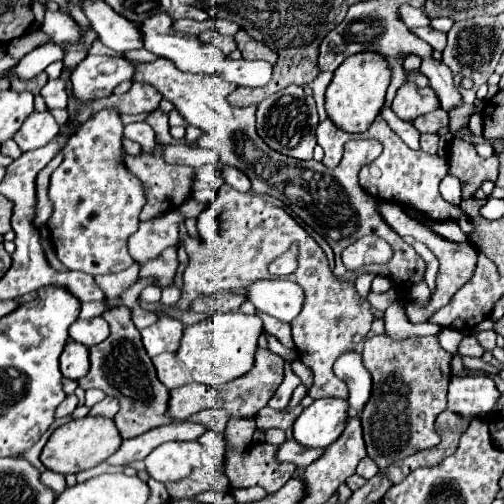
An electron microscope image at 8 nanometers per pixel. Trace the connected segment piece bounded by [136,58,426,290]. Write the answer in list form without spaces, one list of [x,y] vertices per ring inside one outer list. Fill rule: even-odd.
[[[158,58],[156,62],[144,64],[140,72],[136,72],[138,82],[152,84],[166,100],[174,102],[176,110],[186,118],[188,124],[198,126],[204,130],[204,134],[198,138],[198,146],[202,148],[214,148],[222,152],[222,164],[234,166],[242,170],[250,182],[254,194],[272,196],[276,200],[282,200],[292,212],[302,218],[310,228],[314,228],[334,250],[336,256],[336,268],[334,276],[340,282],[356,282],[364,270],[374,276],[384,276],[392,280],[398,290],[412,288],[426,276],[426,262],[416,254],[416,250],[406,244],[392,228],[388,228],[382,220],[382,216],[376,212],[376,200],[372,196],[366,196],[366,192],[358,184],[358,168],[364,164],[370,164],[376,160],[382,152],[382,144],[374,140],[352,140],[346,144],[344,158],[336,166],[336,170],[324,168],[322,162],[316,160],[296,160],[290,156],[284,156],[276,150],[272,150],[258,134],[256,134],[256,108],[236,108],[228,104],[228,94],[236,90],[236,84],[230,84],[226,80],[220,80],[218,76],[208,74],[190,74],[176,68],[176,64],[168,58]],[[366,234],[376,234],[384,238],[394,248],[394,258],[384,266],[370,266],[362,270],[346,270],[342,266],[340,254],[346,246],[354,244],[358,238]]]

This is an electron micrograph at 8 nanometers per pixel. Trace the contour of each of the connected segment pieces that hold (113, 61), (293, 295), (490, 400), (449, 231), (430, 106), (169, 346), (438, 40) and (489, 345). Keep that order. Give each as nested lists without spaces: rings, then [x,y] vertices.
[[[86,56],[70,76],[74,96],[78,100],[110,96],[120,82],[132,80],[134,72],[136,62],[126,56]]]
[[[286,278],[254,280],[244,290],[246,300],[250,300],[260,312],[270,314],[282,322],[292,322],[304,302],[302,288]]]
[[[452,376],[450,384],[448,384],[448,410],[466,416],[466,418],[484,418],[486,422],[496,420],[498,412],[498,400],[500,400],[502,392],[496,388],[494,380],[488,376]]]
[[[424,220],[430,228],[436,228],[436,232],[440,232],[446,240],[452,240],[452,242],[464,242],[466,240],[466,234],[460,230],[460,226],[456,222],[440,222],[440,224],[432,224],[430,220]]]
[[[414,84],[400,86],[392,102],[394,114],[406,122],[414,122],[418,116],[424,116],[438,108],[440,108],[440,102],[438,102],[436,92],[432,92],[432,88],[420,90]]]
[[[162,314],[156,324],[140,330],[148,356],[152,358],[160,352],[176,352],[182,338],[182,330],[184,330],[184,324],[166,314]]]
[[[414,28],[416,36],[420,36],[422,40],[426,40],[434,50],[444,50],[446,48],[446,34],[438,32],[434,28]]]
[[[493,330],[486,333],[478,333],[475,335],[475,338],[484,350],[492,350],[496,346],[497,334]]]

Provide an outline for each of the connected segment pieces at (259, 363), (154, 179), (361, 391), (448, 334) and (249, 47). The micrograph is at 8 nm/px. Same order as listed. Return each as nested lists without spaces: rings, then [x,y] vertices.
[[[258,348],[256,350],[256,360],[254,360],[254,366],[250,372],[246,372],[244,376],[236,378],[236,380],[230,380],[222,386],[204,386],[204,384],[198,384],[192,374],[186,370],[186,366],[178,360],[176,356],[176,364],[186,372],[188,376],[188,382],[186,386],[180,386],[176,390],[170,390],[170,400],[168,400],[168,410],[166,410],[166,416],[172,418],[172,420],[184,420],[184,418],[190,418],[192,414],[200,412],[200,410],[206,410],[206,408],[224,408],[230,412],[232,418],[254,418],[266,404],[268,400],[272,398],[272,394],[276,392],[276,388],[280,386],[282,378],[284,378],[284,360],[266,350],[266,348]]]
[[[156,140],[154,152],[140,152],[138,156],[126,156],[124,162],[128,162],[128,168],[132,168],[132,172],[136,172],[136,176],[140,176],[140,180],[146,186],[146,206],[143,207],[139,219],[147,221],[162,212],[170,212],[176,210],[178,206],[182,206],[188,196],[192,194],[192,182],[194,182],[194,168],[192,166],[178,166],[178,164],[168,164],[164,160],[164,144]]]
[[[358,352],[340,356],[334,364],[334,374],[340,380],[344,380],[350,388],[350,398],[348,398],[350,408],[356,412],[362,412],[372,394],[372,376],[364,368],[362,356]]]
[[[440,330],[440,332],[438,332],[438,342],[440,342],[440,346],[442,346],[444,350],[448,350],[450,354],[456,354],[458,344],[460,344],[462,338],[464,338],[464,334],[462,334],[462,332],[456,332],[456,330]]]
[[[238,30],[234,36],[238,50],[246,60],[266,60],[270,64],[276,62],[276,52],[272,52],[264,42],[254,40],[246,30]]]

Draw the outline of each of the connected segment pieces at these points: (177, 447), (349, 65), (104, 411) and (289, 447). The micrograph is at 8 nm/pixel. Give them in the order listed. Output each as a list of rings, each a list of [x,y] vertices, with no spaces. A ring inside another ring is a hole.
[[[164,442],[144,458],[144,464],[154,480],[180,480],[202,466],[202,446],[198,442]]]
[[[354,54],[346,58],[334,72],[334,78],[326,90],[326,114],[328,118],[344,132],[360,134],[374,118],[380,114],[380,108],[384,106],[384,96],[388,88],[388,68],[384,68],[384,60],[380,60],[380,54]]]
[[[106,396],[102,402],[98,402],[96,406],[92,406],[90,416],[102,416],[102,418],[114,418],[118,412],[118,400],[112,396]]]
[[[288,438],[284,444],[280,444],[278,450],[276,450],[276,454],[278,454],[276,460],[290,462],[290,464],[294,464],[294,466],[300,468],[300,470],[304,470],[304,468],[310,466],[316,458],[322,456],[322,452],[316,452],[314,448],[310,448],[310,450],[300,448],[292,438]]]

